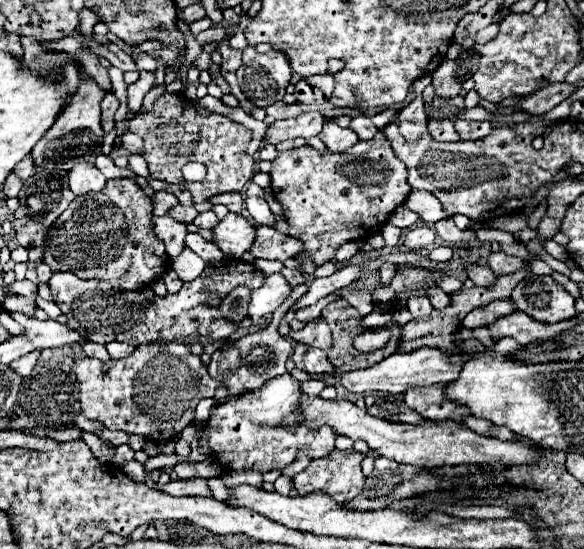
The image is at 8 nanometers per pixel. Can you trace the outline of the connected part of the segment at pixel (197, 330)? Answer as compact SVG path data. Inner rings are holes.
M224 258L214 264L206 264L204 272L192 280L184 282L178 294L166 294L164 298L154 296L146 300L142 292L118 292L110 284L100 280L82 280L70 272L54 272L48 280L52 298L60 304L62 314L68 316L68 326L78 330L86 340L108 344L112 340L128 342L140 346L156 340L174 340L174 338L224 338L236 330L236 324L230 324L222 318L218 308L208 308L206 298L210 292L226 296L236 286L248 286L250 290L264 284L264 274L254 266L238 258Z

